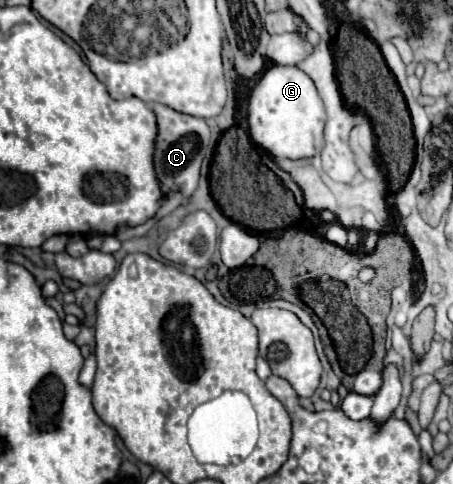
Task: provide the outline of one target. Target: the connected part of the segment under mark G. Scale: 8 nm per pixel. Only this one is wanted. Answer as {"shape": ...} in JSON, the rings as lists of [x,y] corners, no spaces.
{"shape":[[[272,66],[262,74],[250,94],[248,132],[256,144],[266,148],[276,160],[316,156],[322,148],[326,112],[312,78],[298,66]]]}

